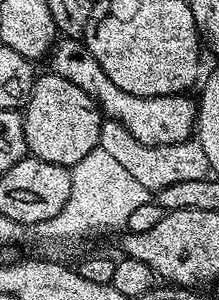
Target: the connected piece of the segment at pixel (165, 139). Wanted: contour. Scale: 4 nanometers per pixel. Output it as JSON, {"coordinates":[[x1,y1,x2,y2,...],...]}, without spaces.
{"coordinates":[[64,38,53,47,50,53,52,60,51,75,66,78,66,82,74,82,78,90,82,90,92,99,97,108,107,119,120,123,125,130,148,147,166,147,193,139,196,132,198,104,191,95,179,96,135,96,126,94,110,78,106,78,106,70,98,66,98,58,90,54,90,50,80,38]]}

